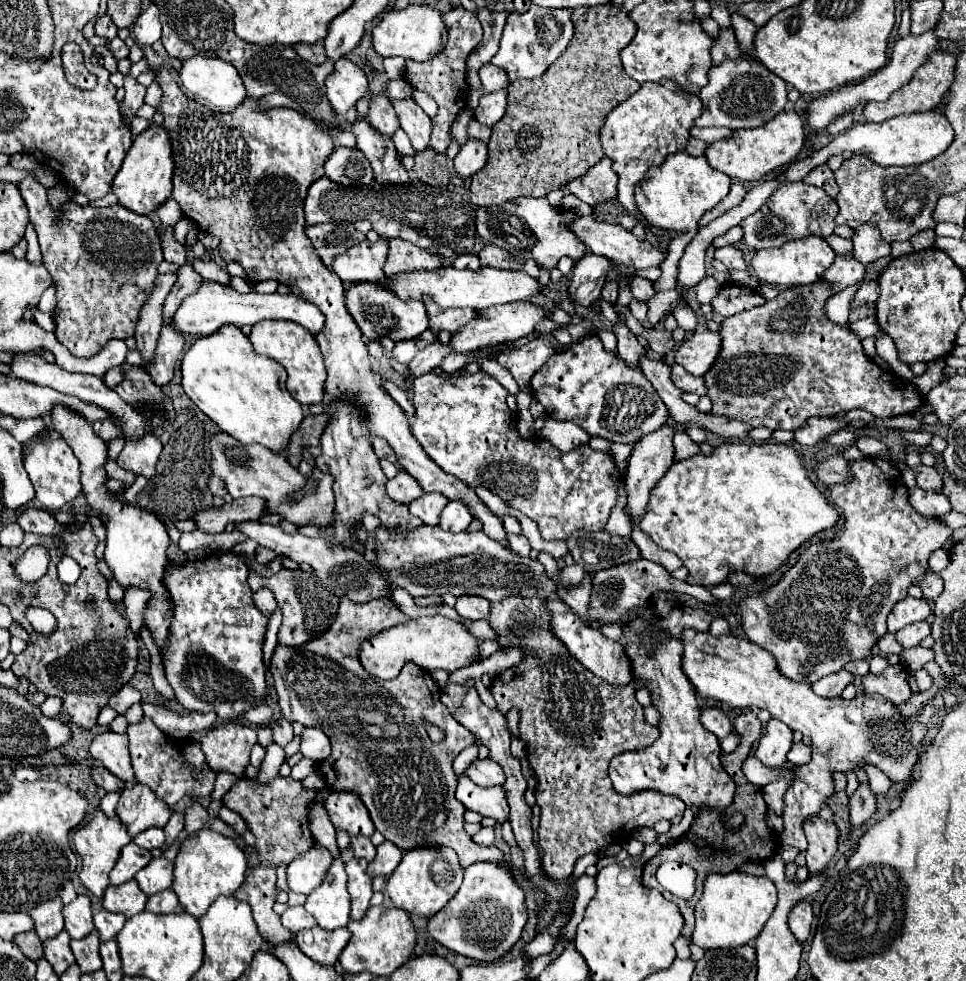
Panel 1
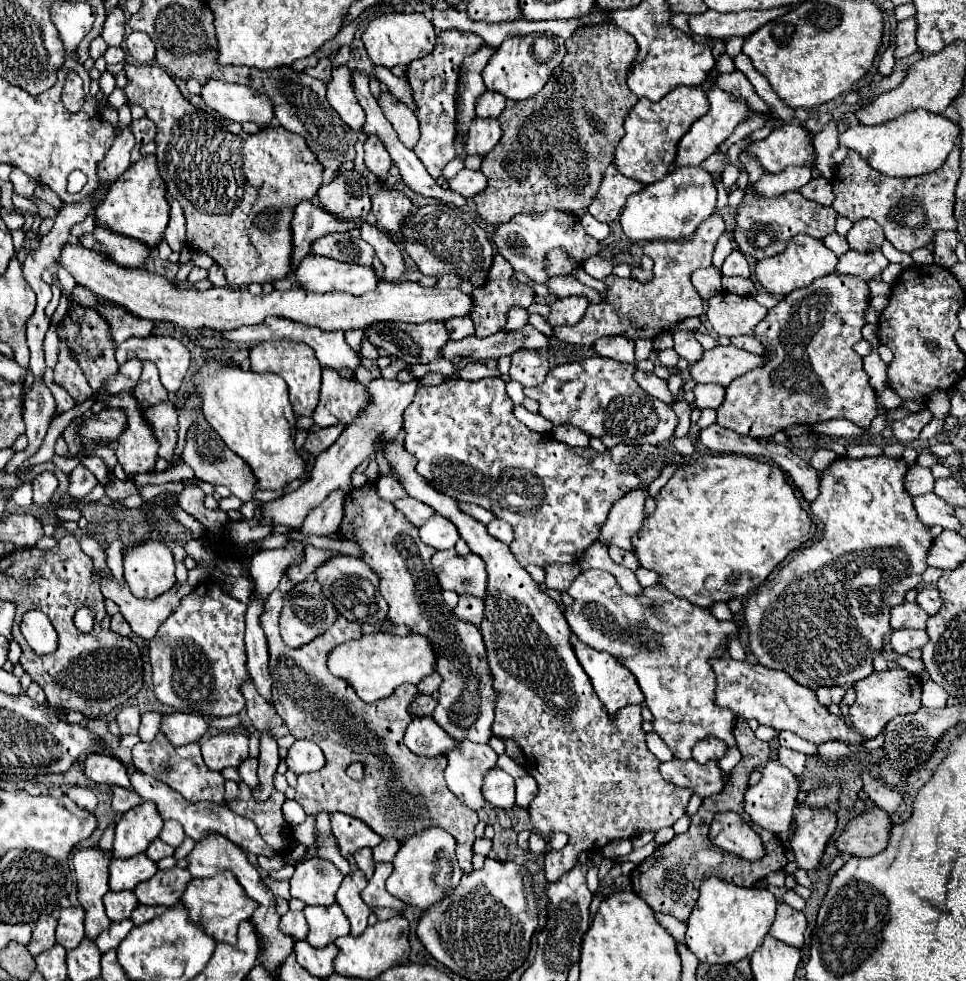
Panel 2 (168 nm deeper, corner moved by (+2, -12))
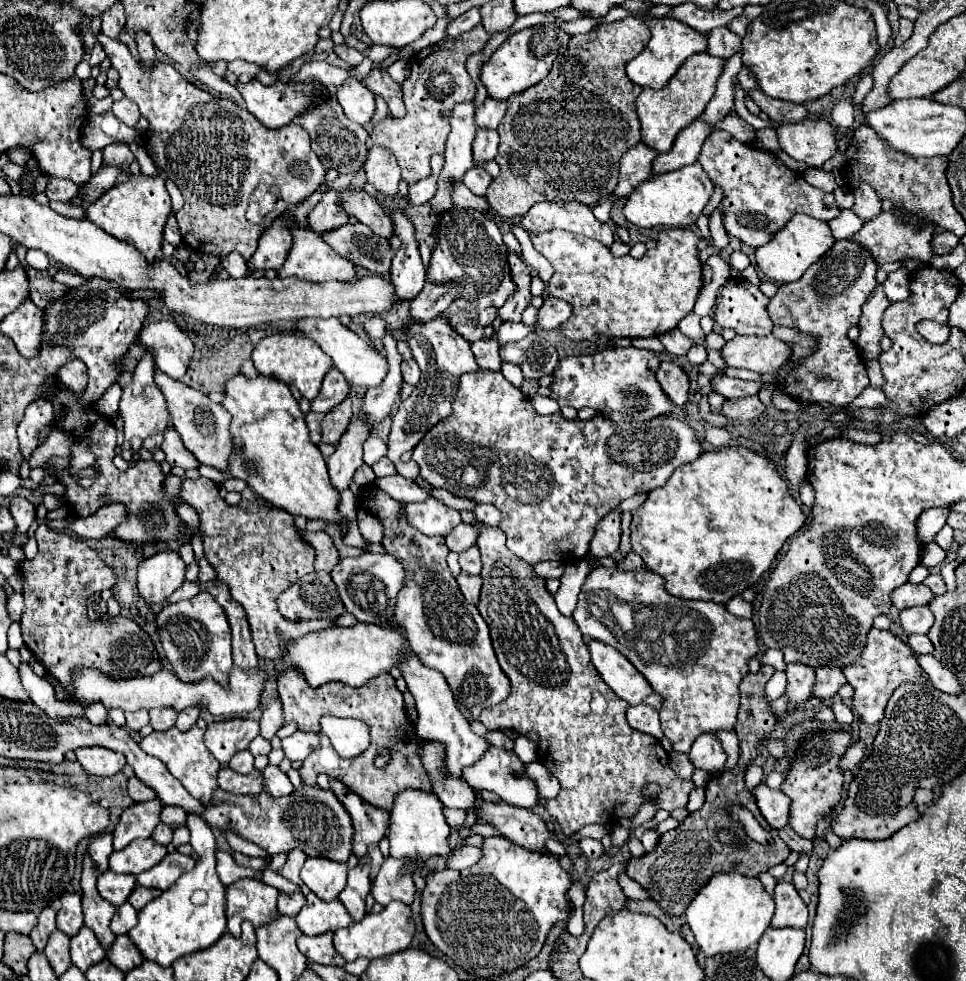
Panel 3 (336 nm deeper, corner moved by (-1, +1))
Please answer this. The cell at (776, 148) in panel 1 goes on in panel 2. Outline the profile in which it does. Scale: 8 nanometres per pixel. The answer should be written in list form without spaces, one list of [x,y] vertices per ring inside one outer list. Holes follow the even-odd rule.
[[[782,125],[766,139],[754,141],[744,149],[766,173],[780,173],[790,165],[804,165],[816,159],[812,139],[802,125]]]

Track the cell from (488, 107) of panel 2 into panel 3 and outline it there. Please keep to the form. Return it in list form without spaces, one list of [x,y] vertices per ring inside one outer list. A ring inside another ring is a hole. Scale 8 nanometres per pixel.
[[[487,98],[481,108],[475,110],[475,124],[477,128],[487,128],[487,130],[497,130],[499,122],[503,120],[507,112],[507,104],[499,100]]]

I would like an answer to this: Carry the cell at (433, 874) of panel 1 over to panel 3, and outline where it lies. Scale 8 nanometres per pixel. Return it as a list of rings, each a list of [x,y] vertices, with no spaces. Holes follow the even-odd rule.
[[[405,788],[395,794],[393,808],[389,812],[389,846],[391,846],[391,856],[393,858],[409,858],[413,864],[409,866],[409,872],[415,870],[417,864],[423,864],[429,856],[435,854],[449,854],[451,848],[447,844],[451,828],[445,822],[443,816],[443,804],[433,792],[417,790],[417,788]]]

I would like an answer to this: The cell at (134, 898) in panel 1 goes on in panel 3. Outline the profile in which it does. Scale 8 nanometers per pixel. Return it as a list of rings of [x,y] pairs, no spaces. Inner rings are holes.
[[[105,870],[99,878],[97,878],[97,890],[99,890],[99,894],[107,900],[107,902],[111,902],[111,904],[115,904],[115,906],[121,906],[127,898],[129,898],[129,894],[131,894],[131,890],[137,886],[137,878],[135,876],[127,876],[127,874],[115,874],[115,872],[111,872],[111,870]]]

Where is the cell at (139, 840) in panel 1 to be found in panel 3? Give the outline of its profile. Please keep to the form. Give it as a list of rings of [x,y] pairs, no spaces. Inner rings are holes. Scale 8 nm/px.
[[[157,824],[157,828],[155,828],[155,832],[153,832],[153,836],[151,836],[157,844],[163,844],[163,846],[167,846],[167,844],[171,844],[171,838],[173,838],[173,830],[167,826],[167,824]]]

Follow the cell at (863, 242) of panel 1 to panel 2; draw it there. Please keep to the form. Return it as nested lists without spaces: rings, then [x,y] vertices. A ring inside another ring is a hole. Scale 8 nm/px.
[[[860,219],[848,231],[846,239],[848,239],[850,249],[860,251],[860,253],[872,253],[872,251],[880,249],[880,245],[884,241],[884,233],[882,233],[880,225],[876,225],[876,221]]]

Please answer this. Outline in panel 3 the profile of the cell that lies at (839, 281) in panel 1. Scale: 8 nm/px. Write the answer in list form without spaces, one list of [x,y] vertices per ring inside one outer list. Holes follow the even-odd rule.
[[[897,208],[895,212],[881,212],[879,216],[867,220],[863,224],[863,228],[853,236],[853,240],[861,246],[865,246],[867,250],[871,250],[871,254],[875,256],[875,260],[879,264],[885,262],[901,262],[901,260],[909,260],[909,258],[919,258],[919,260],[931,260],[935,254],[931,252],[931,238],[935,234],[935,224],[927,218],[919,218],[919,216],[911,216],[911,212]]]

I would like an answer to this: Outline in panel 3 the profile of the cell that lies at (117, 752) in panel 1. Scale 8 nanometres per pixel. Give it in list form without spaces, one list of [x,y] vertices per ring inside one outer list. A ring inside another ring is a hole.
[[[79,748],[75,750],[77,762],[93,776],[113,776],[123,770],[125,756],[105,748]]]

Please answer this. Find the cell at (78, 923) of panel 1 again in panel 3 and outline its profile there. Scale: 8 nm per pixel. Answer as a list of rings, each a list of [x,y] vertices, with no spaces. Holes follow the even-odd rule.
[[[65,894],[61,898],[61,910],[57,912],[57,928],[67,936],[75,936],[83,926],[83,910],[79,894]]]

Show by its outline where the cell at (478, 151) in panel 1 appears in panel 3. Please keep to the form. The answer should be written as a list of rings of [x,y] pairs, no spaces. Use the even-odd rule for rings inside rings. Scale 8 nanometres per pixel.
[[[471,168],[471,172],[467,172],[467,176],[465,176],[463,182],[465,182],[465,186],[467,186],[473,194],[485,196],[491,180],[493,180],[493,178],[491,178],[483,168]]]

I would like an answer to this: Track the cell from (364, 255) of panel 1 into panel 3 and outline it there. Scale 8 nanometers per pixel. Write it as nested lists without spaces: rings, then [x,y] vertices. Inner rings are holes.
[[[295,228],[295,230],[291,230],[291,236],[293,236],[293,244],[291,244],[291,250],[289,250],[283,266],[277,270],[277,278],[295,276],[295,278],[307,280],[307,282],[329,282],[329,280],[347,282],[347,280],[353,280],[355,266],[347,258],[335,254],[333,248],[323,242],[321,236],[315,236],[315,232],[311,232],[309,228]]]

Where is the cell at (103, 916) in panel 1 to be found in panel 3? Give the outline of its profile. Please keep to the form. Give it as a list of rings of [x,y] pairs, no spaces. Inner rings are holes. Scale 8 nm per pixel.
[[[125,902],[123,906],[119,906],[117,914],[113,916],[111,930],[115,934],[127,934],[135,924],[137,924],[137,910],[129,902]]]

